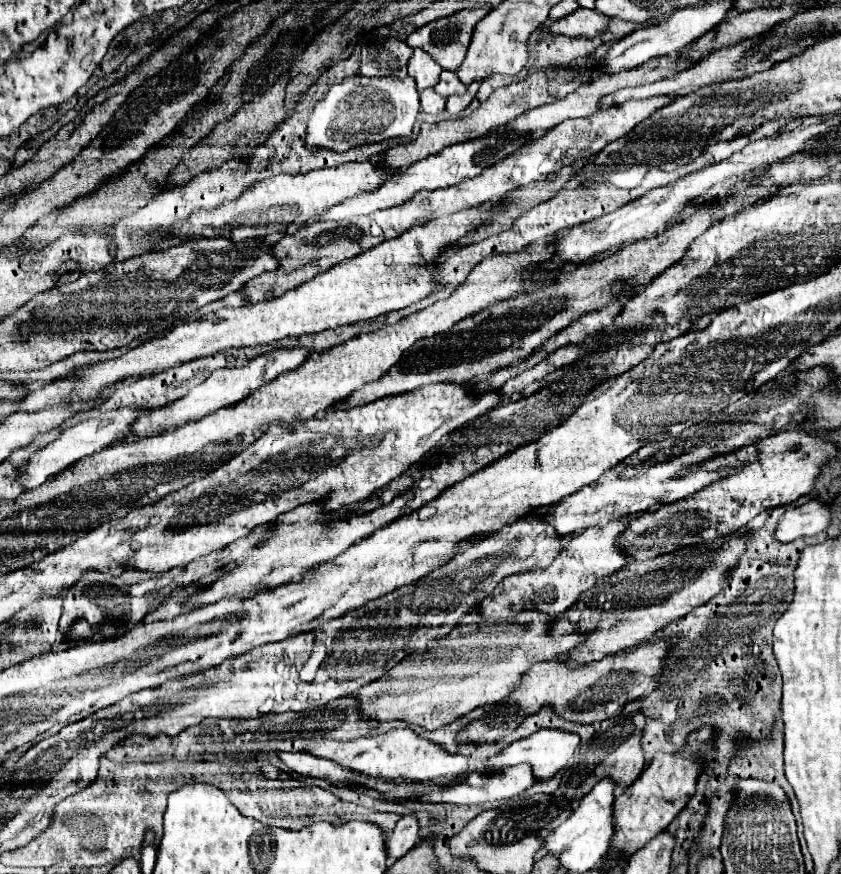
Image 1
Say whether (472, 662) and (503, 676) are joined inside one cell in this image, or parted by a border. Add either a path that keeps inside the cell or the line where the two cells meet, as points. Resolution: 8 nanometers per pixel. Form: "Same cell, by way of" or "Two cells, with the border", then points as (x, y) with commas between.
Same cell, by way of (488, 670)

